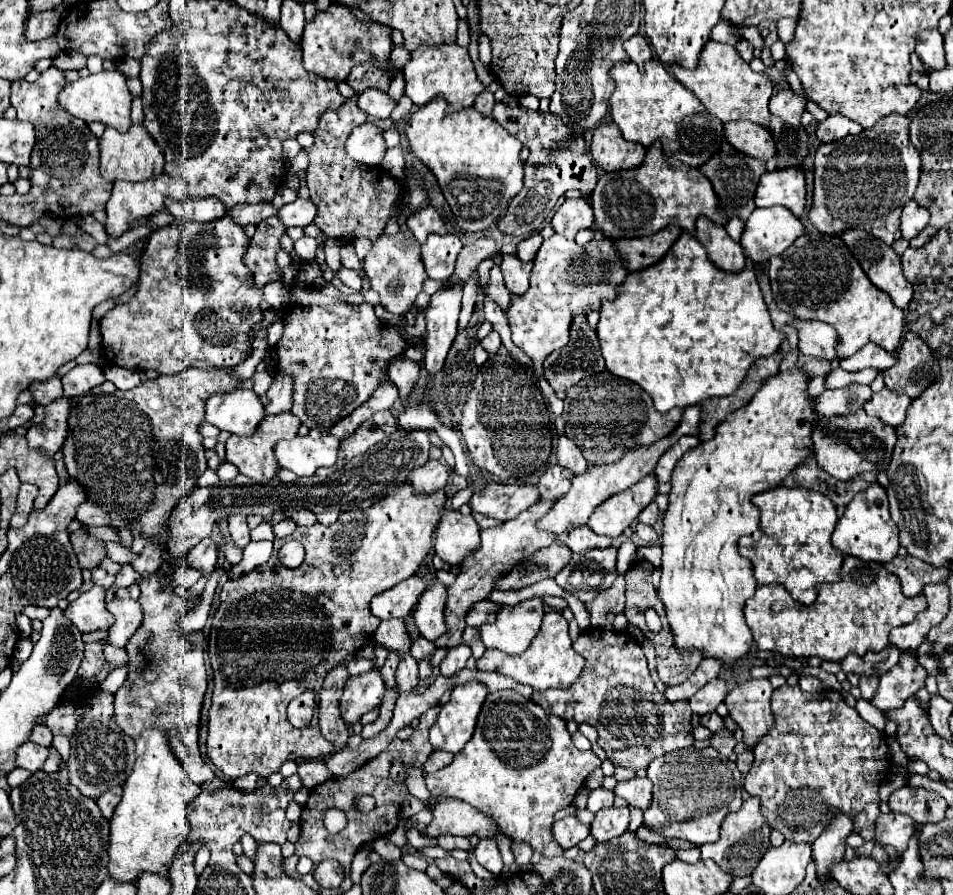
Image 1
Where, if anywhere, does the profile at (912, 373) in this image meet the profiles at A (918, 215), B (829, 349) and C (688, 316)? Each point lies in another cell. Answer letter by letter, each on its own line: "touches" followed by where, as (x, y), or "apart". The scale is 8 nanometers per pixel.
A: apart
B: apart
C: apart

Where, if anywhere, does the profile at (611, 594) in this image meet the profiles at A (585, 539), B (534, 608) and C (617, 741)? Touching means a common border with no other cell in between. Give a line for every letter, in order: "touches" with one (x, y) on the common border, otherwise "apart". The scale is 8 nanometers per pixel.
A: apart
B: apart
C: touches (601, 627)

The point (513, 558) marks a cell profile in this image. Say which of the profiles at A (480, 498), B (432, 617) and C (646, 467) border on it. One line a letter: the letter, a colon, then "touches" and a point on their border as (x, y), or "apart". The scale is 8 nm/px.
A: touches (522, 510)
B: touches (443, 615)
C: touches (544, 529)

